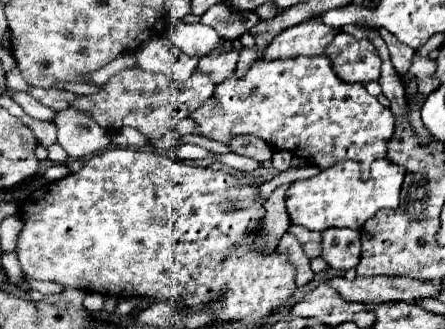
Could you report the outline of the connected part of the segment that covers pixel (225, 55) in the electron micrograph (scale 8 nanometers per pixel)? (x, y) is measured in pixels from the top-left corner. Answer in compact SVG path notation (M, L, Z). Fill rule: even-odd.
M214 50L212 54L206 54L200 58L198 70L204 74L210 74L214 82L222 82L236 70L236 62L238 62L236 50L228 50L228 52Z

